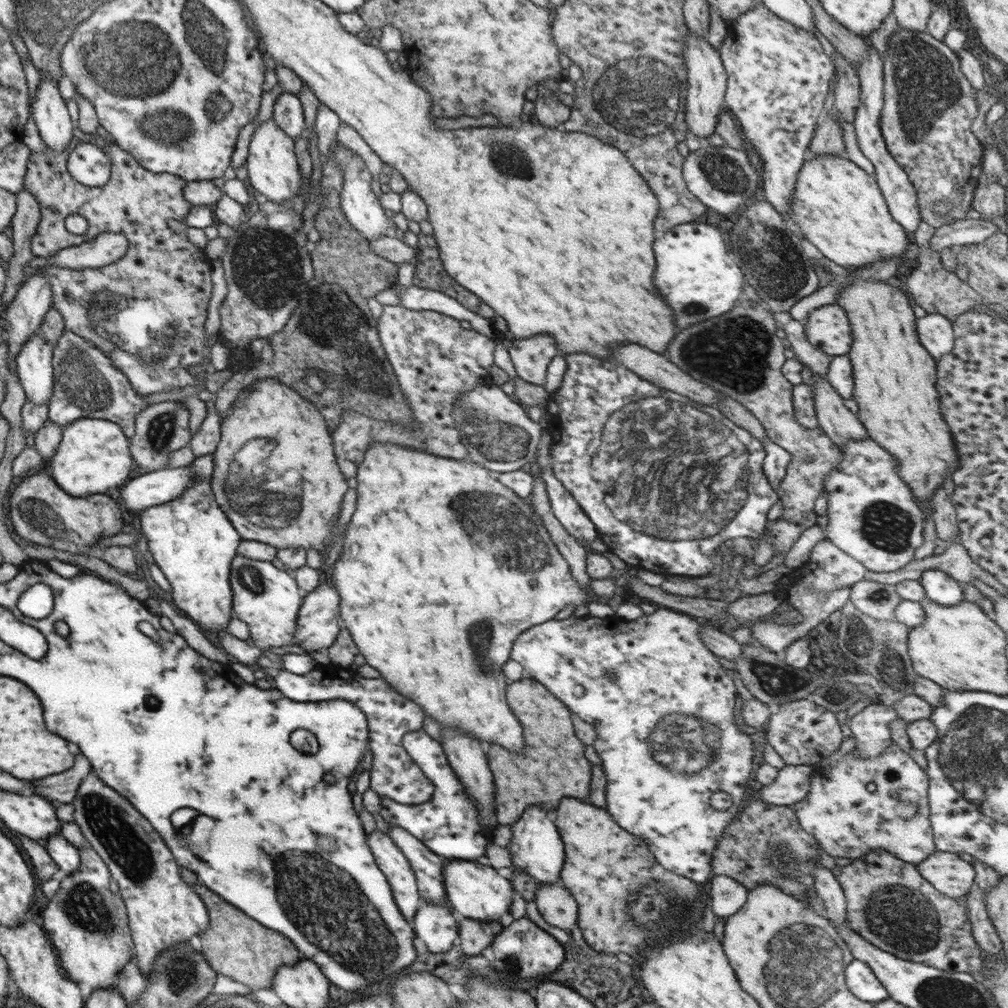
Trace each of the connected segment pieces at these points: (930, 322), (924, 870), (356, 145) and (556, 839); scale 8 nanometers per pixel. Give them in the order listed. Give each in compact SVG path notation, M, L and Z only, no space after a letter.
M927 313L916 319L920 344L936 359L943 360L954 348L954 332L950 320L941 314Z
M936 851L918 863L916 868L936 890L950 898L968 896L975 884L972 864L954 853Z
M340 123L340 127L336 132L336 139L341 144L344 144L346 148L350 148L352 152L356 154L356 157L361 157L361 159L367 164L367 168L371 172L372 176L372 190L378 198L382 196L382 190L380 189L380 174L382 172L382 166L384 166L382 160L379 160L379 155L377 155L368 146L368 143L362 138L362 135L346 123Z
M538 806L528 807L520 818L512 825L512 839L508 850L512 854L514 868L530 874L531 878L540 884L556 884L561 880L561 870L565 860L565 844L555 825L553 815Z

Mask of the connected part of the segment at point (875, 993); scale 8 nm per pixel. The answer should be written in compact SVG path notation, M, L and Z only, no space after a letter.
M854 960L845 969L844 974L847 988L856 998L876 1004L889 997L888 991L876 978L868 964Z

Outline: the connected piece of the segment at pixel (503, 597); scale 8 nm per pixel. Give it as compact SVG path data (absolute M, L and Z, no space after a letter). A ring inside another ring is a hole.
M373 443L366 452L365 458L357 465L357 472L358 488L356 492L358 494L358 506L356 506L356 512L354 512L354 516L352 516L347 525L347 532L343 542L344 548L340 554L340 559L336 560L334 564L330 580L332 580L334 587L338 589L338 595L340 595L339 618L342 624L350 631L352 640L358 646L359 653L366 658L368 666L372 666L372 668L380 672L382 679L390 684L400 695L419 704L425 714L430 716L430 718L434 718L441 727L454 728L458 732L466 732L466 734L474 736L480 742L498 744L498 746L506 748L508 752L522 752L524 746L526 746L526 740L524 740L522 724L516 720L514 712L510 710L510 706L506 702L506 686L508 684L506 684L506 676L502 672L502 666L504 666L504 662L508 662L511 659L514 640L522 632L527 632L529 628L537 624L554 619L554 616L560 610L564 610L569 604L574 604L575 608L588 605L594 597L593 594L578 586L578 582L574 580L570 572L569 565L558 552L554 541L547 532L547 528L543 526L542 519L534 512L534 507L530 507L526 500L522 500L522 497L518 497L513 492L506 492L505 486L496 480L496 475L492 474L485 465L469 461L468 459L441 458L391 443L388 445ZM450 508L454 508L454 512L458 512L458 520L462 520L462 526L466 528L466 532L470 532L470 536L476 542L486 544L486 548L490 548L490 552L496 552L498 556L502 556L502 558L498 558L500 564L496 562L494 556L488 556L478 544L472 544L472 540L462 530L462 526L456 526L454 512L450 512ZM472 634L476 634L476 642L480 642L480 646L470 642Z

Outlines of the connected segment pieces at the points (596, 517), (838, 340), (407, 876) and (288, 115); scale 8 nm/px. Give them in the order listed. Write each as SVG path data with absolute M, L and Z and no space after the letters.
M568 354L566 362L568 370L564 374L562 386L551 395L546 406L553 474L595 524L599 538L606 544L608 550L629 567L646 568L660 575L674 574L688 577L707 576L720 570L724 566L723 557L726 552L733 553L741 549L745 560L752 560L755 549L750 539L760 539L764 536L767 530L766 524L769 522L768 510L779 500L779 495L773 490L763 471L763 461L766 457L763 444L755 440L745 429L739 428L729 418L723 416L716 407L700 404L688 396L650 384L622 366L592 358L588 354Z
M826 304L812 310L805 323L810 344L832 356L847 355L852 346L852 332L846 311L838 305Z
M378 829L366 834L368 847L378 868L390 883L395 904L406 921L413 921L421 908L417 880L404 853L394 844L388 833Z
M282 92L274 103L274 122L286 136L296 139L303 135L306 127L304 111L300 98L296 94Z

